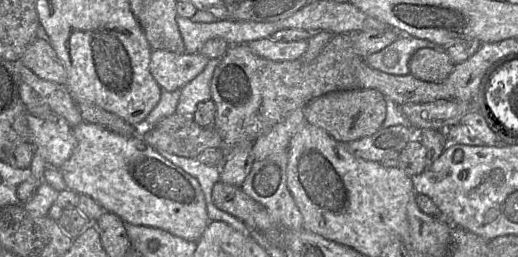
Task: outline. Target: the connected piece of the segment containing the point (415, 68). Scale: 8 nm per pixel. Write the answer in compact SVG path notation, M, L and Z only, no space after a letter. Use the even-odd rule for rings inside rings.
M422 48L410 58L409 74L427 82L442 82L452 72L454 64L444 49Z

